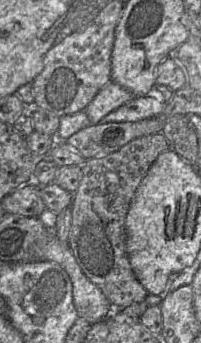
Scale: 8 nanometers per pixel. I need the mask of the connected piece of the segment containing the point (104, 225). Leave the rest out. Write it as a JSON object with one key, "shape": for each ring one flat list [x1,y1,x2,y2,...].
{"shape":[[162,132,138,137,120,149,86,159,82,178,73,193,69,247,88,280,96,285,113,309,143,302,147,291,137,280,126,250,125,220,137,188,156,158,171,148]]}

